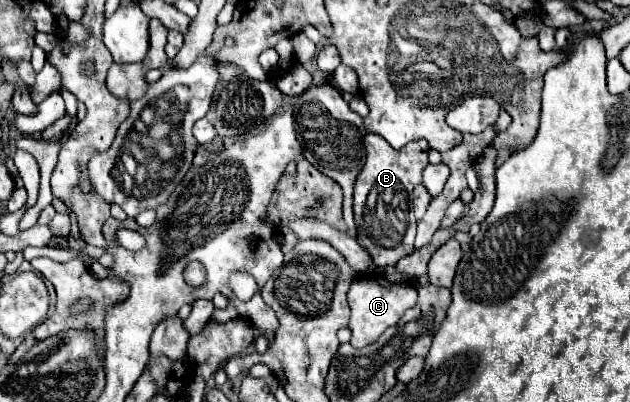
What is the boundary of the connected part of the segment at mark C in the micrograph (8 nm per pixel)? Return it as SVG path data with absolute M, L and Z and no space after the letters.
M359 275L355 277L349 295L347 295L349 307L351 307L351 345L353 347L367 347L379 339L379 335L395 325L401 315L417 303L417 292L410 284L391 283L382 275Z

